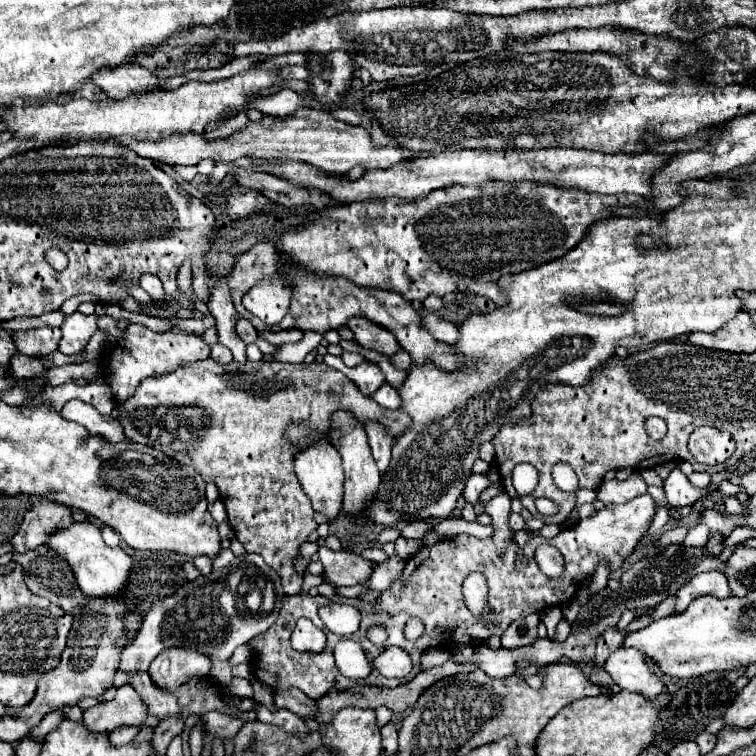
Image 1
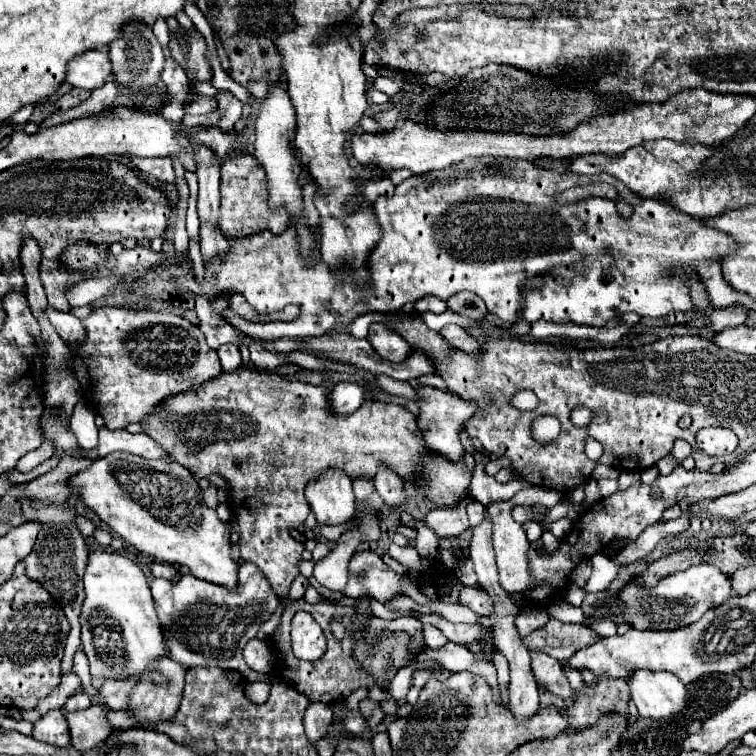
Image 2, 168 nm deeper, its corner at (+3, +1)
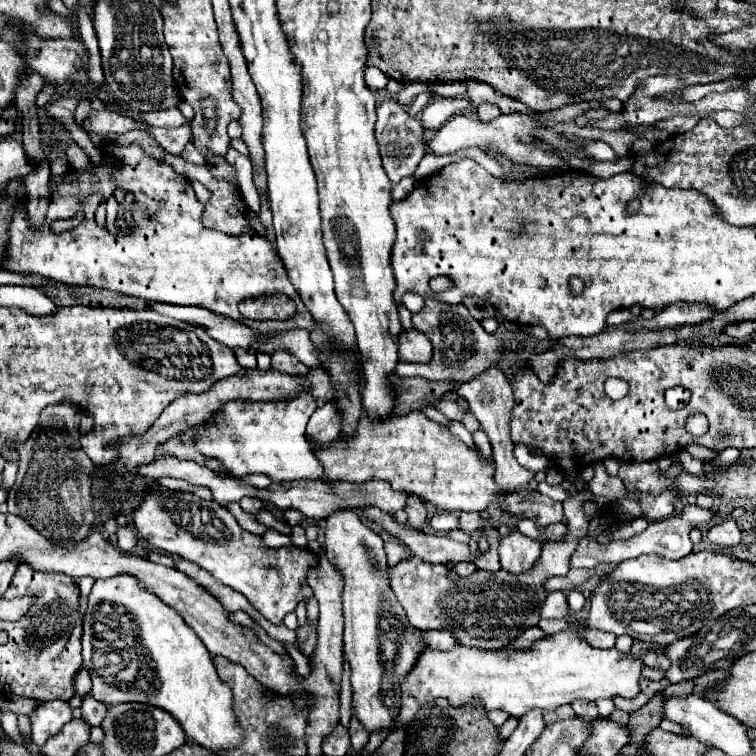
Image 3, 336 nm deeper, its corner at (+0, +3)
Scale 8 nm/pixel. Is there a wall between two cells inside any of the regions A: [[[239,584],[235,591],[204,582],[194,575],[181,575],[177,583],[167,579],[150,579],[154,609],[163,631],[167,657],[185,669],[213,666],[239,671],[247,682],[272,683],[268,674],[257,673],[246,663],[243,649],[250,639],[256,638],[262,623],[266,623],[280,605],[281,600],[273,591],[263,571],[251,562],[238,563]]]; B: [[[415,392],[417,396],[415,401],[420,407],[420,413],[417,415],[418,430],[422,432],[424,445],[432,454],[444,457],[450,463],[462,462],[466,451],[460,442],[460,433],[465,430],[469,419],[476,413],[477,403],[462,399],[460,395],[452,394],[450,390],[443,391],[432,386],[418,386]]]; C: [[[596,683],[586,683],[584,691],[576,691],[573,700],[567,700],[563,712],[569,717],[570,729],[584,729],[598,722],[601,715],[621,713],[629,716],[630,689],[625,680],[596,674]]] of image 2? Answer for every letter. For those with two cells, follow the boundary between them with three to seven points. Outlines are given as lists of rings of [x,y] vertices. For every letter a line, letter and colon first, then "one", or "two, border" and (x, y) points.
A: one
B: one
C: one

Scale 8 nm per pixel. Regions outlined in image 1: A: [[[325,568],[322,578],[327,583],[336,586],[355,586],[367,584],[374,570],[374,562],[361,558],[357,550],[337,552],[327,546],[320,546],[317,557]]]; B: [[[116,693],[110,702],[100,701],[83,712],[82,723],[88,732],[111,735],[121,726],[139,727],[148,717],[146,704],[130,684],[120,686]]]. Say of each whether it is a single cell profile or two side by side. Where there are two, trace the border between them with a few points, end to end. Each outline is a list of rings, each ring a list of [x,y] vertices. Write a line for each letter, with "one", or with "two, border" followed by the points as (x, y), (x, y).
A: one
B: one

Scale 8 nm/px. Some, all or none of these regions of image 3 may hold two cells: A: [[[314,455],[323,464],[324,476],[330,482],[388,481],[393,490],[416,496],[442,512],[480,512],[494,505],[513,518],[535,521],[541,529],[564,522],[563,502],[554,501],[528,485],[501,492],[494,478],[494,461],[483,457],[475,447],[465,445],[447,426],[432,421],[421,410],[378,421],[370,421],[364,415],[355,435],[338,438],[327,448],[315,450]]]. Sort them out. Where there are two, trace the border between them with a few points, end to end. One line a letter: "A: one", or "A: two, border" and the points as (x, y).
A: one

